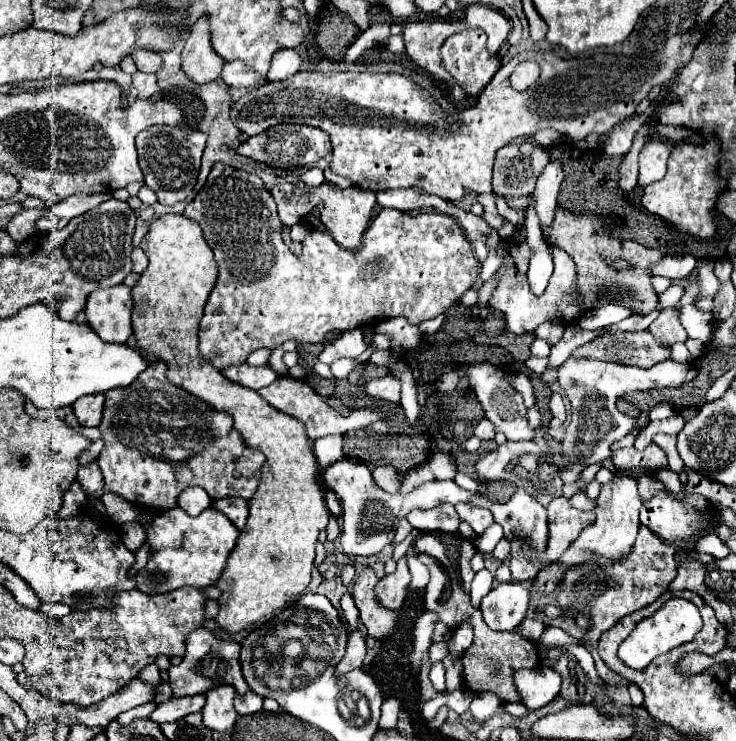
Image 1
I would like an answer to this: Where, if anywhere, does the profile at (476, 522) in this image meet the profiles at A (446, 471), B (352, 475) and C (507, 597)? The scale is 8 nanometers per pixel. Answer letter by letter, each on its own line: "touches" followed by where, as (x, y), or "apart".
A: apart
B: touches (461, 502)
C: apart

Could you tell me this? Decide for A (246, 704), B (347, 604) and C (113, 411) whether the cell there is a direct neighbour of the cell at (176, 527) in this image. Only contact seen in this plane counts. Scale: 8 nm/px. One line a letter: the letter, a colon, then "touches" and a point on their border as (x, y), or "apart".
A: apart
B: apart
C: touches (166, 510)

